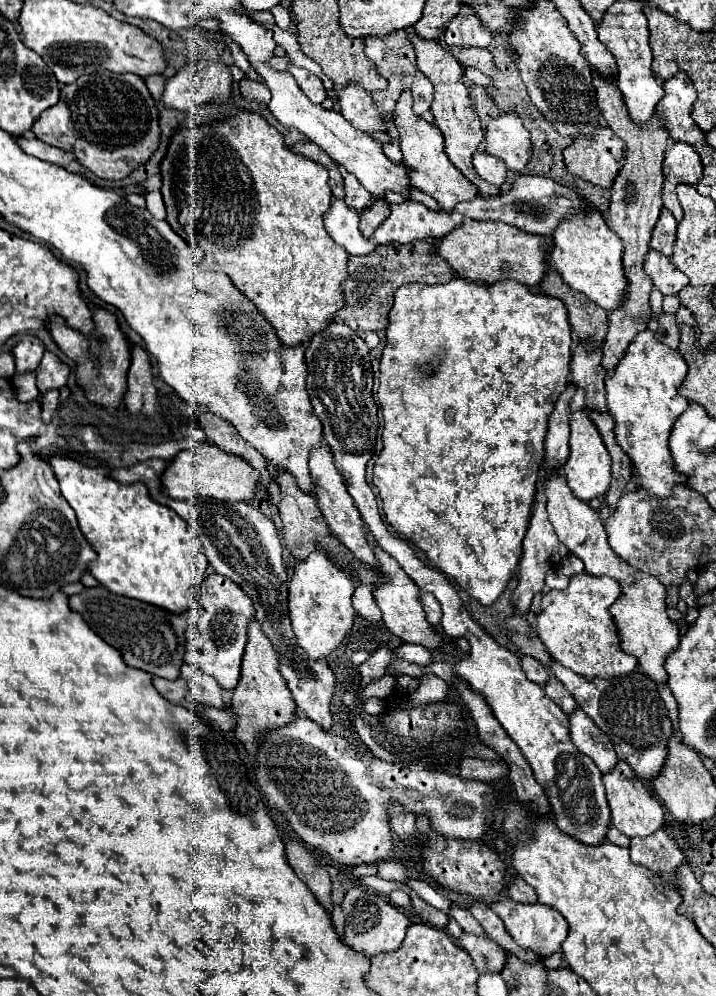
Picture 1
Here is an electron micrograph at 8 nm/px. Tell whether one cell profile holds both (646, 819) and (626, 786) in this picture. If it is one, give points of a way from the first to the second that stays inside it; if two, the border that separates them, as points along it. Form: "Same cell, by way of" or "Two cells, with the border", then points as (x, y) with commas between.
Same cell, by way of (647, 810)

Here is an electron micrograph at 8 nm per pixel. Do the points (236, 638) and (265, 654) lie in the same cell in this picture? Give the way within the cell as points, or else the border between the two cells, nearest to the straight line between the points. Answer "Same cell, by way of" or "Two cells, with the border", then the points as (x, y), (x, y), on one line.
Two cells, with the border (234, 690), (241, 678), (241, 663), (247, 644), (248, 624), (255, 619)

